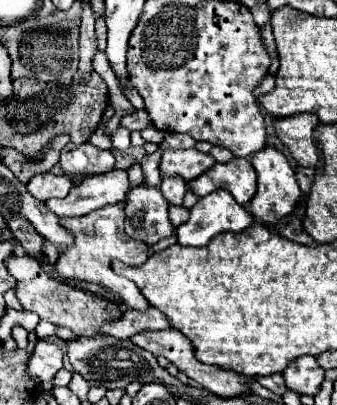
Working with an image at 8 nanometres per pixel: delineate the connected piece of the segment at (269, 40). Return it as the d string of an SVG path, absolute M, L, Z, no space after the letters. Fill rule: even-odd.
M268 21L264 26L260 27L260 29L263 44L271 57L271 65L268 72L275 76L279 68L279 59L270 21Z

